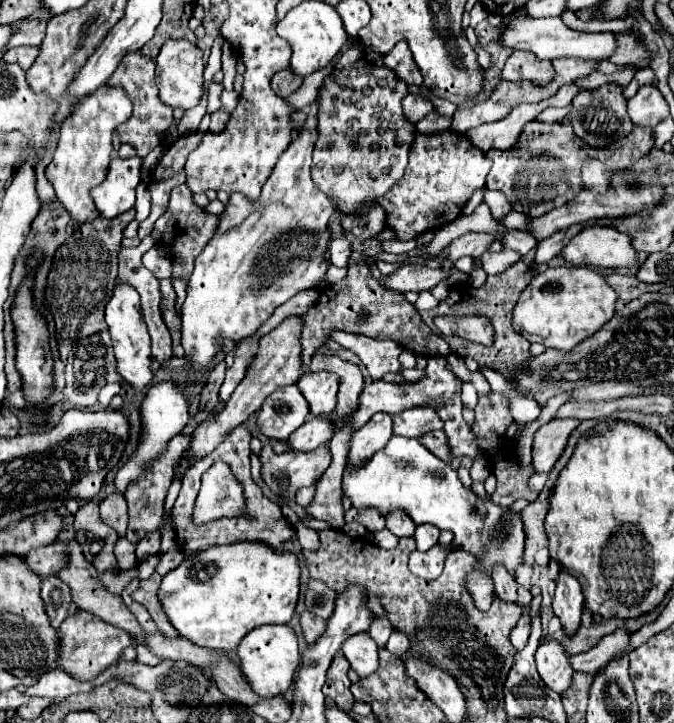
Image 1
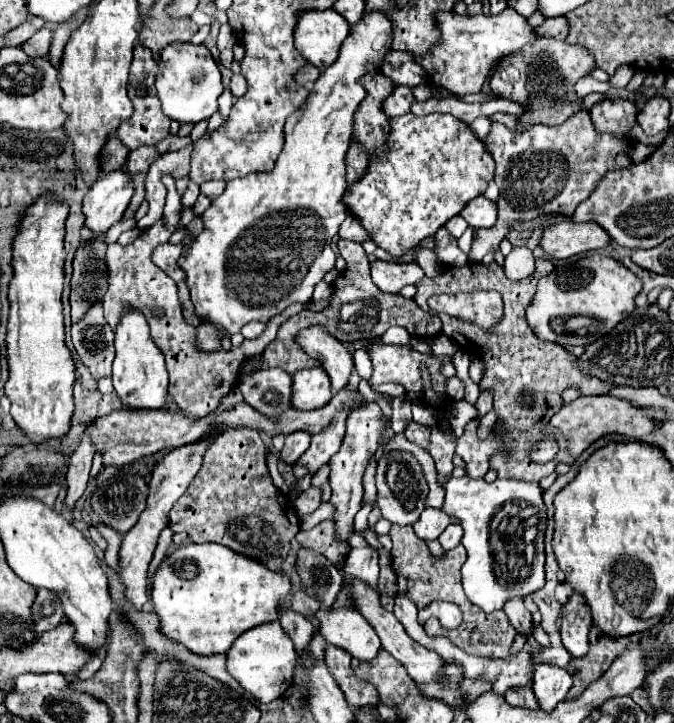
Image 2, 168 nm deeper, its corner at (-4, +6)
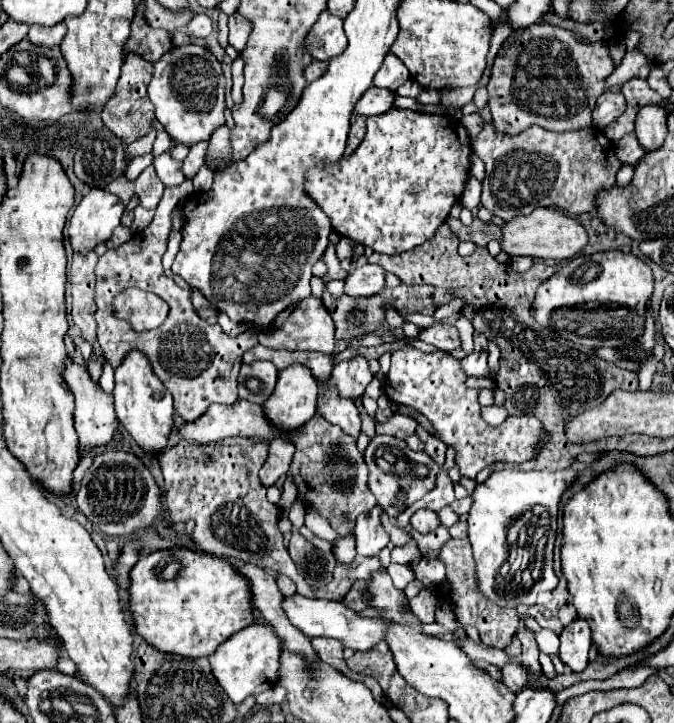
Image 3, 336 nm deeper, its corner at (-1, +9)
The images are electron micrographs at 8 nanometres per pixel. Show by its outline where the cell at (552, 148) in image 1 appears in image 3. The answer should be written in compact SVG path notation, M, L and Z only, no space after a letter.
M485 124L473 140L473 148L487 166L481 204L503 220L531 214L537 206L559 208L567 214L591 212L597 194L615 184L615 174L621 168L613 142L595 128L549 132L531 126L517 136L507 136Z

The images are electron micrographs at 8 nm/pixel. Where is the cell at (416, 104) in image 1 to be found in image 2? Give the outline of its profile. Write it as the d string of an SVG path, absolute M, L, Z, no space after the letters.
M394 87L394 93L384 101L384 109L388 117L402 117L406 113L410 113L412 103L416 103L412 89L410 87Z

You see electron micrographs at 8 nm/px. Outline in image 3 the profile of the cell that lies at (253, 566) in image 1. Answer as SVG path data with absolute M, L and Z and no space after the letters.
M165 548L143 556L129 574L129 610L133 614L135 632L155 650L165 654L179 654L187 658L209 656L235 632L251 626L255 616L251 614L249 582L225 560L205 552L193 552L187 548Z

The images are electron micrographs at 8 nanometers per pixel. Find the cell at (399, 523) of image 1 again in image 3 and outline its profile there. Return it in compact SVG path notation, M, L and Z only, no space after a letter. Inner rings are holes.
M375 436L365 450L365 462L369 466L369 490L389 516L397 516L401 510L431 492L435 488L437 474L441 472L441 466L437 466L427 452L415 452L405 444L405 440L395 436ZM375 460L387 460L389 468L381 468Z

